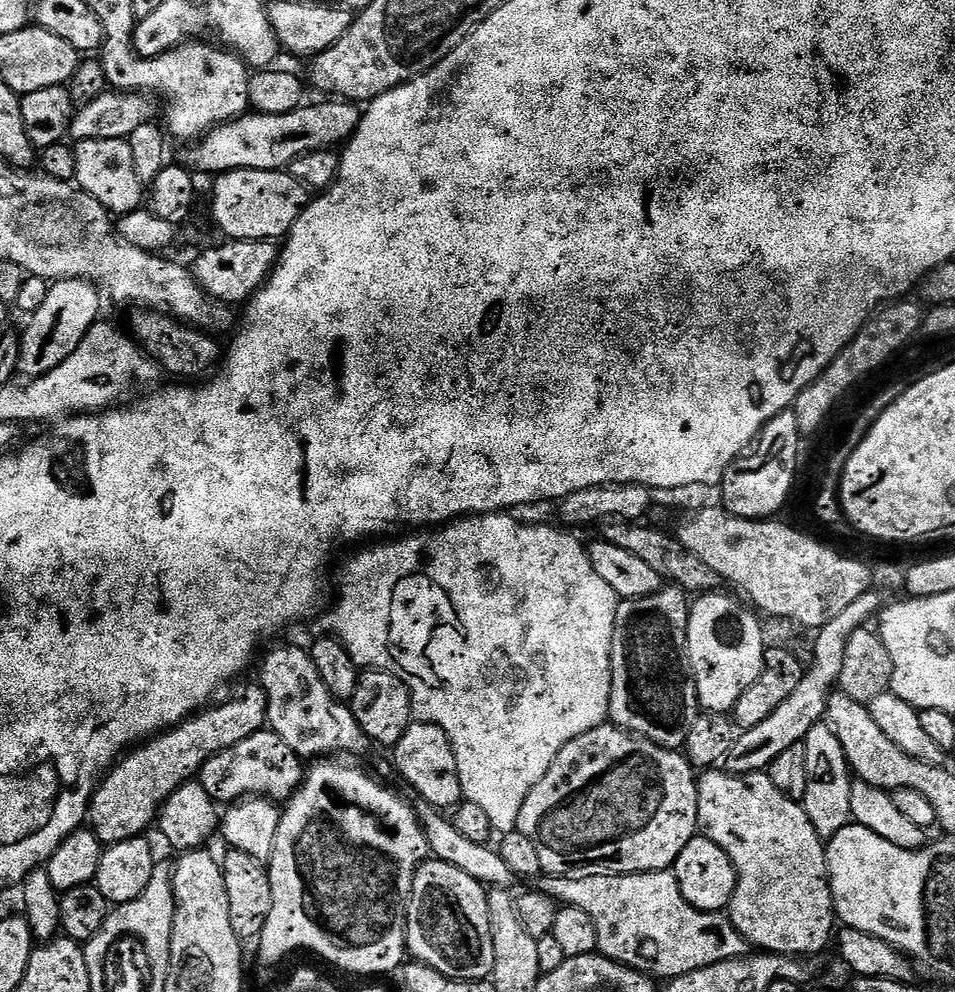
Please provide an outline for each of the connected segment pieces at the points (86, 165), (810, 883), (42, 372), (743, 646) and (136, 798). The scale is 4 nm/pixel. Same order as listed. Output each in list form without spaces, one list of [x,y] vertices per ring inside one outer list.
[[[94,138],[81,140],[74,148],[76,156],[75,183],[86,194],[98,198],[109,213],[117,217],[137,212],[145,203],[146,186],[138,178],[138,170],[134,170],[134,154],[130,151],[127,140],[114,138]]]
[[[708,770],[699,777],[696,789],[699,831],[726,850],[736,871],[736,889],[726,915],[738,934],[742,934],[753,949],[783,956],[804,958],[822,951],[827,944],[829,947],[838,921],[828,881],[828,854],[825,841],[821,840],[818,830],[814,830],[803,803],[782,794],[782,790],[770,782],[767,771],[733,774]]]
[[[57,280],[36,308],[32,321],[20,336],[19,375],[24,378],[45,376],[54,366],[66,362],[86,338],[86,334],[101,319],[102,293],[90,280]]]
[[[724,590],[709,592],[697,600],[700,601],[697,604],[695,601],[688,613],[688,667],[696,678],[696,693],[701,709],[728,714],[736,707],[738,698],[742,698],[744,691],[758,682],[758,674],[762,674],[766,647],[764,628],[760,625],[761,617],[743,599],[735,600],[734,597],[727,596]]]
[[[252,682],[225,704],[215,704],[133,747],[127,755],[117,759],[111,771],[97,783],[92,803],[88,805],[87,823],[101,845],[144,836],[147,828],[157,823],[165,800],[183,784],[195,781],[208,759],[250,738],[268,723],[268,693],[259,683]]]

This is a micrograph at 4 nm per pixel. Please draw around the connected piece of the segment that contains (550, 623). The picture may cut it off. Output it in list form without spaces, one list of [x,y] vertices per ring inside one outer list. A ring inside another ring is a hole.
[[[504,512],[465,514],[461,516],[460,519],[437,527],[435,530],[420,530],[415,534],[405,535],[408,536],[405,540],[396,540],[393,544],[380,544],[377,548],[368,548],[365,552],[360,552],[357,556],[350,557],[349,560],[345,562],[344,569],[340,572],[340,601],[337,602],[336,609],[334,609],[333,612],[326,613],[325,616],[318,617],[316,620],[316,628],[320,631],[320,634],[331,634],[335,639],[344,643],[357,669],[367,670],[370,668],[377,668],[378,670],[389,672],[397,676],[410,690],[410,694],[412,695],[412,715],[419,723],[433,724],[442,730],[446,730],[446,738],[450,738],[450,742],[454,746],[454,754],[458,762],[458,782],[462,782],[462,794],[464,795],[464,799],[470,802],[478,802],[480,809],[490,818],[493,829],[500,834],[517,831],[516,823],[518,822],[518,814],[522,814],[522,802],[526,802],[530,790],[534,786],[538,786],[538,782],[542,782],[542,778],[546,778],[546,770],[550,770],[554,758],[561,750],[570,742],[574,742],[574,738],[578,738],[582,734],[594,730],[597,726],[605,723],[605,721],[609,719],[608,707],[610,706],[610,694],[612,693],[612,639],[614,638],[614,618],[616,617],[616,611],[621,602],[616,592],[610,590],[609,584],[598,575],[598,570],[594,570],[594,566],[588,557],[587,547],[585,547],[583,543],[580,545],[579,542],[572,537],[575,535],[573,535],[571,531],[565,530],[560,526],[551,528],[548,524],[523,524],[522,521],[515,520],[512,516],[515,515],[505,514]]]

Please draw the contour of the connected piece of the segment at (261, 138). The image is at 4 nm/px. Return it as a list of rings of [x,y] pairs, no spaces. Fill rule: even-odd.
[[[328,98],[325,104],[305,103],[290,114],[266,114],[252,112],[212,128],[199,140],[189,143],[179,163],[193,173],[233,172],[239,168],[254,170],[284,170],[307,152],[323,152],[335,149],[352,139],[360,125],[361,109],[355,103],[340,98]]]

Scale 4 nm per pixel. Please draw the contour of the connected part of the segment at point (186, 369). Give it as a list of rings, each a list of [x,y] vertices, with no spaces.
[[[136,310],[133,313],[131,335],[144,349],[148,359],[155,360],[157,365],[163,371],[165,368],[170,375],[200,376],[203,372],[211,373],[221,363],[222,348],[208,337],[207,331],[181,322],[166,312]]]

